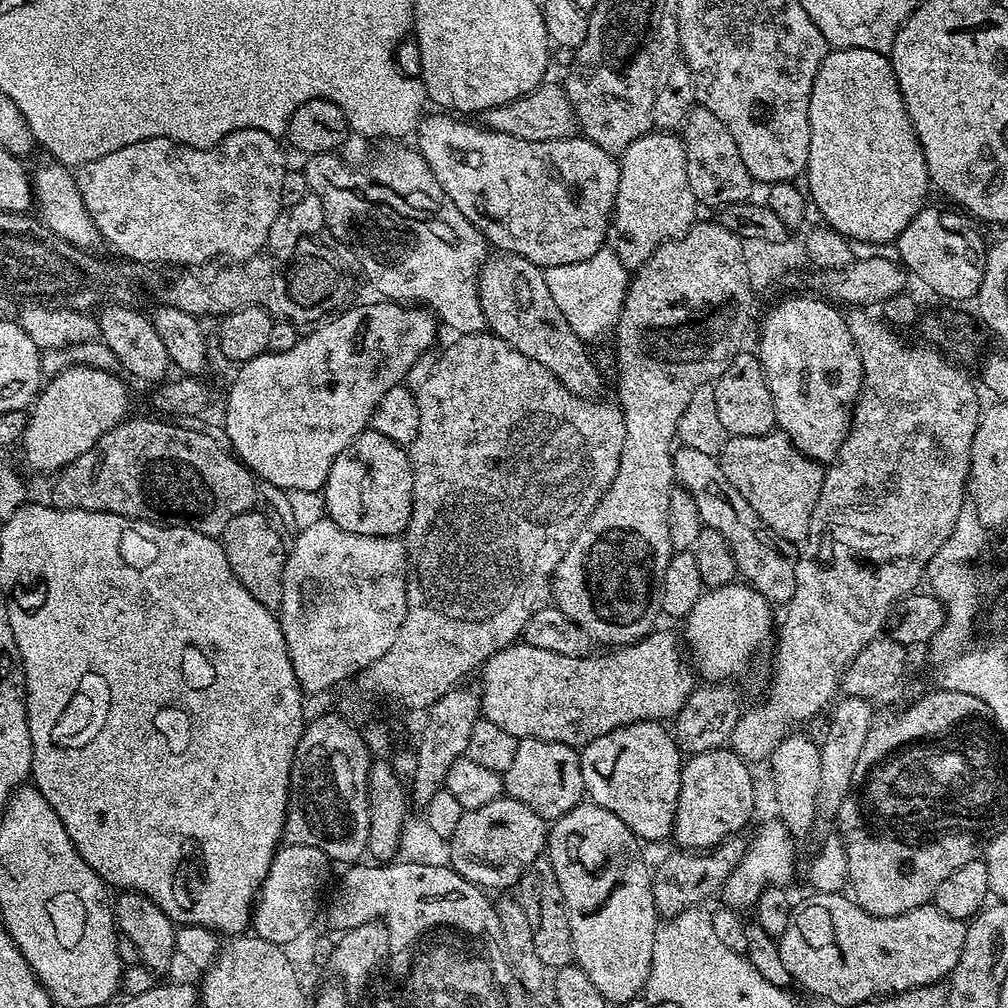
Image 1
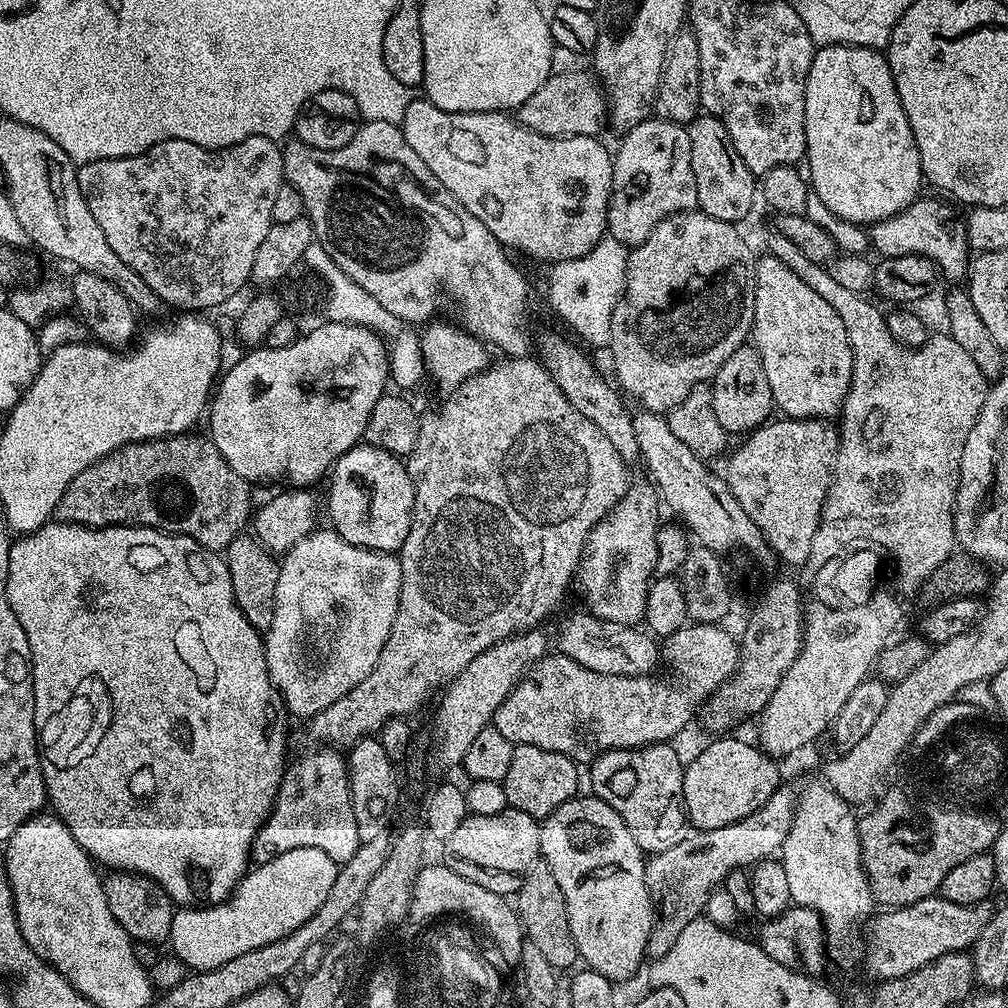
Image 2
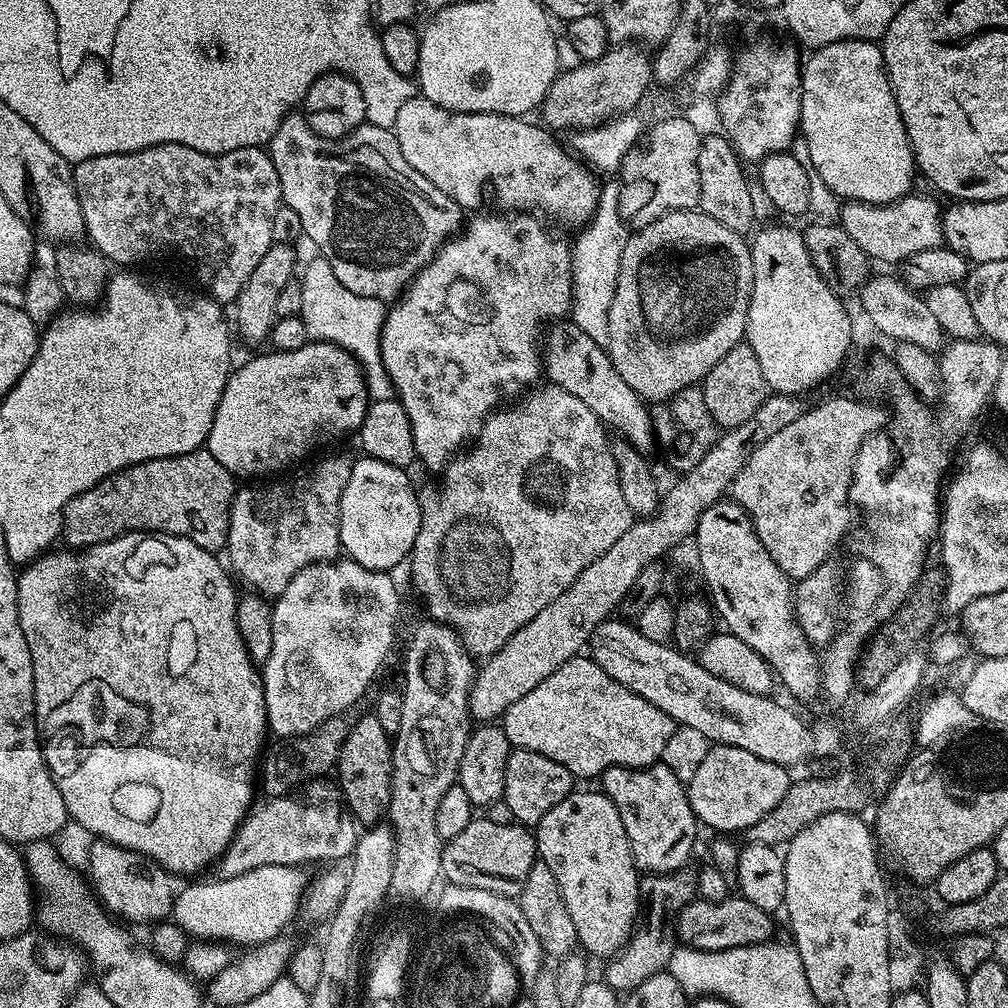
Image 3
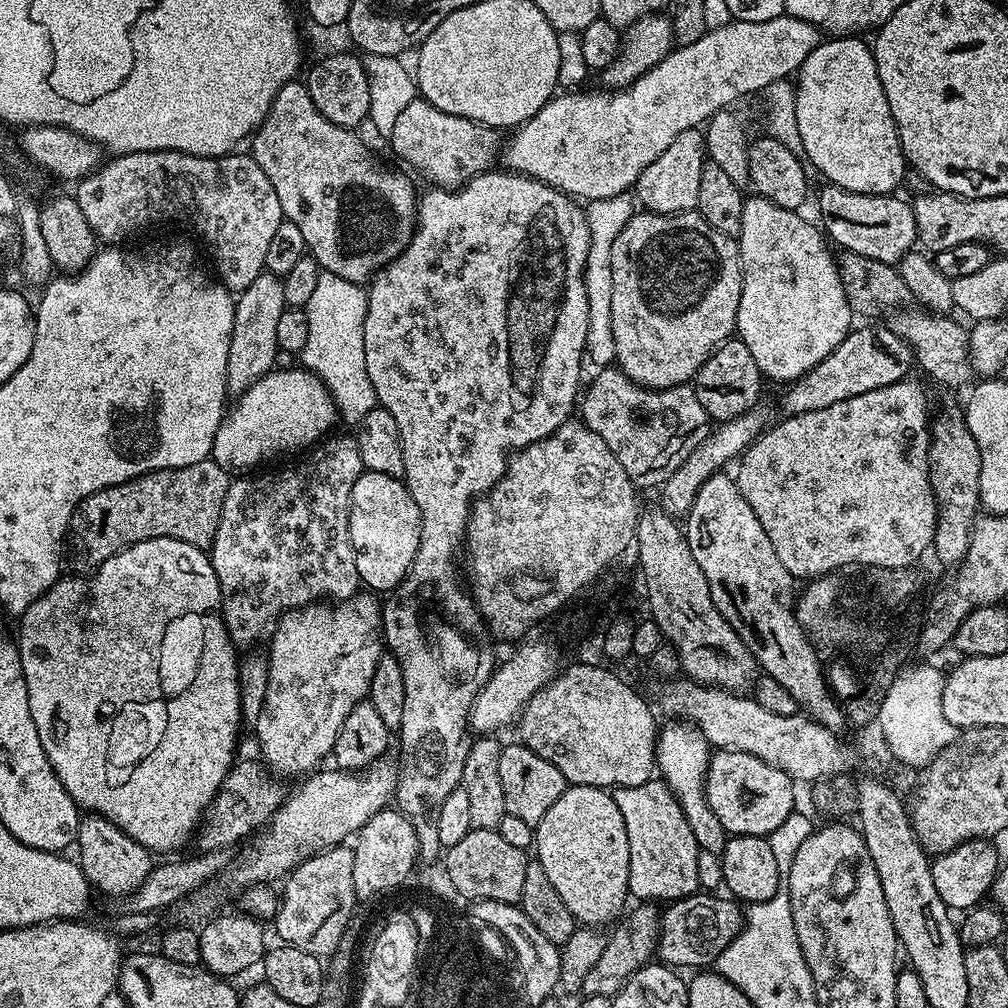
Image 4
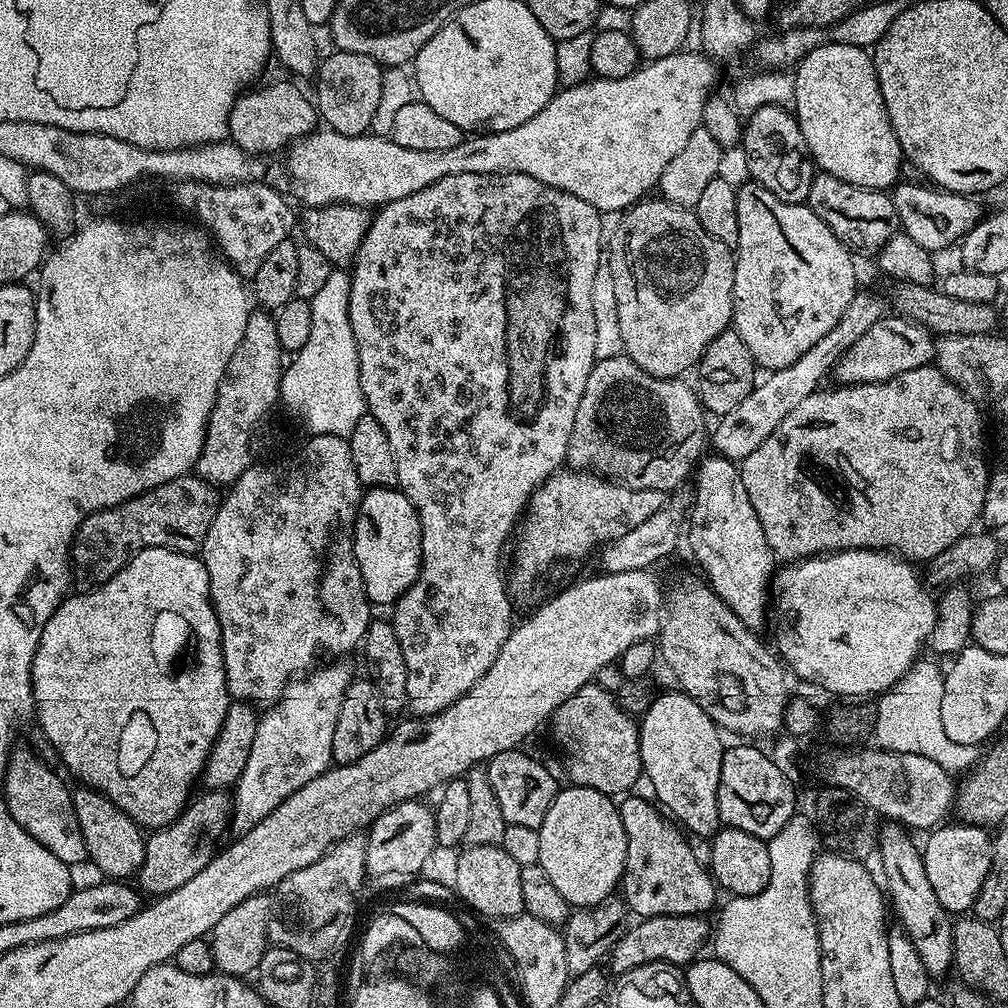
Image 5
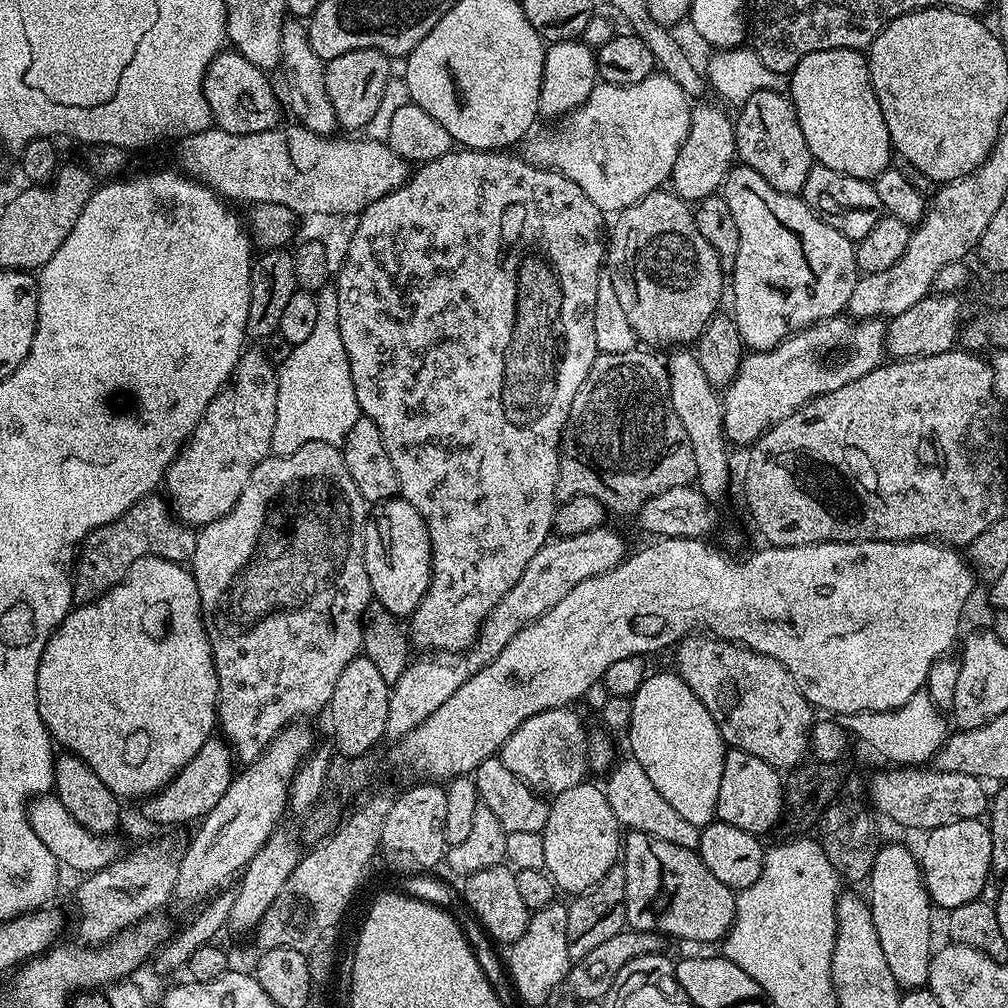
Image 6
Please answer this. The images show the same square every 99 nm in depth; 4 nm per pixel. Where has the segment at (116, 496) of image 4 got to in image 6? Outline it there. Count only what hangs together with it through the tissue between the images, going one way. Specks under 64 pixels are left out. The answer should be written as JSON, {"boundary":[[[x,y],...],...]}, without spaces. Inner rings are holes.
{"boundary":[[[156,494],[144,496],[134,502],[126,514],[114,518],[114,522],[95,528],[84,539],[74,561],[72,599],[77,605],[96,600],[103,592],[120,583],[130,566],[138,562],[138,558],[157,556],[177,562],[191,561],[196,532],[189,525],[177,522],[171,507],[165,501],[163,504],[158,497]]]}

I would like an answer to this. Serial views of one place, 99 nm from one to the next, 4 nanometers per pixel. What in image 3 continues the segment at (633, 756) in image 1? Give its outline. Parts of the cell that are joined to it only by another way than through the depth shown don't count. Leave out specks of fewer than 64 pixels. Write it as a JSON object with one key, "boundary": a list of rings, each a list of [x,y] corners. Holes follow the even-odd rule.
{"boundary":[[[664,763],[648,768],[607,768],[602,777],[602,791],[614,802],[632,844],[632,861],[644,874],[679,872],[692,856],[698,821],[688,801],[686,784]]]}

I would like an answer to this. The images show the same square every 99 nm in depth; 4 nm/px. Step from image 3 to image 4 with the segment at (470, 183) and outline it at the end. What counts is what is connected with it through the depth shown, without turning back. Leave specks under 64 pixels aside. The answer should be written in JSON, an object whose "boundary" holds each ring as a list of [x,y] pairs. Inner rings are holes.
{"boundary":[[[417,98],[402,110],[390,137],[392,148],[408,164],[425,172],[438,188],[461,188],[479,172],[489,171],[502,148],[501,133],[470,118],[458,118],[438,110],[428,100]]]}

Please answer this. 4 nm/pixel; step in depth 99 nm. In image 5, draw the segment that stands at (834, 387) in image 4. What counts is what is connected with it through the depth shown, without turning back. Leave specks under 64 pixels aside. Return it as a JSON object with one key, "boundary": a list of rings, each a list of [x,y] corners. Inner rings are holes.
{"boundary":[[[885,314],[878,322],[874,322],[874,326],[870,326],[870,330],[866,330],[866,334],[858,338],[858,342],[854,342],[854,346],[840,355],[834,369],[834,380],[840,386],[880,384],[906,370],[932,364],[935,354],[936,340],[927,328],[899,314]]]}

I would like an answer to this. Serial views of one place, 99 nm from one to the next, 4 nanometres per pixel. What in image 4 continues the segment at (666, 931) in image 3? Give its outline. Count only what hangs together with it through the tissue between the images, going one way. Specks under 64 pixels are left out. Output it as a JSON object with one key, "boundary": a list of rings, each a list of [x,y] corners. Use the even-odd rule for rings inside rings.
{"boundary":[[[640,902],[635,906],[637,908],[632,913],[629,911],[611,929],[613,932],[607,933],[606,950],[602,950],[598,962],[595,966],[590,966],[590,974],[586,974],[584,979],[582,989],[584,996],[606,996],[609,998],[617,996],[624,983],[657,955],[656,942],[660,930],[661,913],[658,911],[657,905],[652,902]]]}

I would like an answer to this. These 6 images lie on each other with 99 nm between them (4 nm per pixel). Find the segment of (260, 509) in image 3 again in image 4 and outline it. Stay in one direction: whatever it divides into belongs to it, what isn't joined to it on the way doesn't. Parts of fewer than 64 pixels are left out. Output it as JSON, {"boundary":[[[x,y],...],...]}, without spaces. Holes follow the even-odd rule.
{"boundary":[[[355,435],[332,439],[317,443],[303,457],[305,460],[293,468],[269,476],[248,474],[228,485],[210,559],[220,587],[220,614],[237,650],[252,650],[259,640],[267,641],[281,618],[292,609],[325,598],[332,602],[348,600],[361,587],[354,546],[350,542],[350,506],[354,482],[358,482],[365,467]]]}

